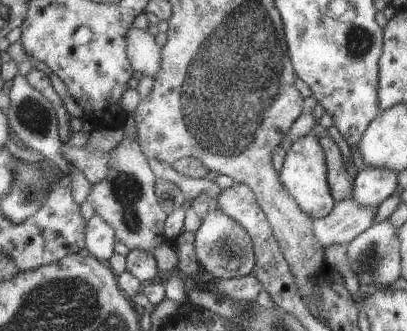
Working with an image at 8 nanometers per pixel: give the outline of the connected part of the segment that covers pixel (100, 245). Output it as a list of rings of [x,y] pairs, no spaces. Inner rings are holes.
[[[99,214],[87,221],[85,247],[92,257],[107,263],[114,254],[114,245],[117,242],[115,230]]]

